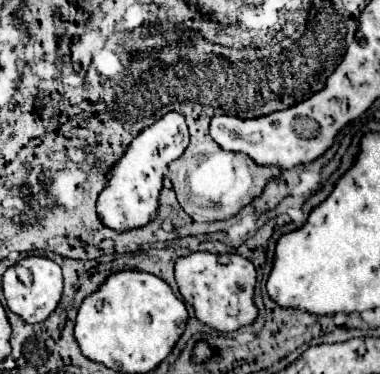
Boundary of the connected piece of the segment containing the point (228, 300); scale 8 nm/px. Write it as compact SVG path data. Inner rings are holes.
M192 252L176 260L176 284L186 302L194 306L196 318L220 332L232 332L250 324L258 310L254 306L256 270L250 260L240 254L212 254Z

